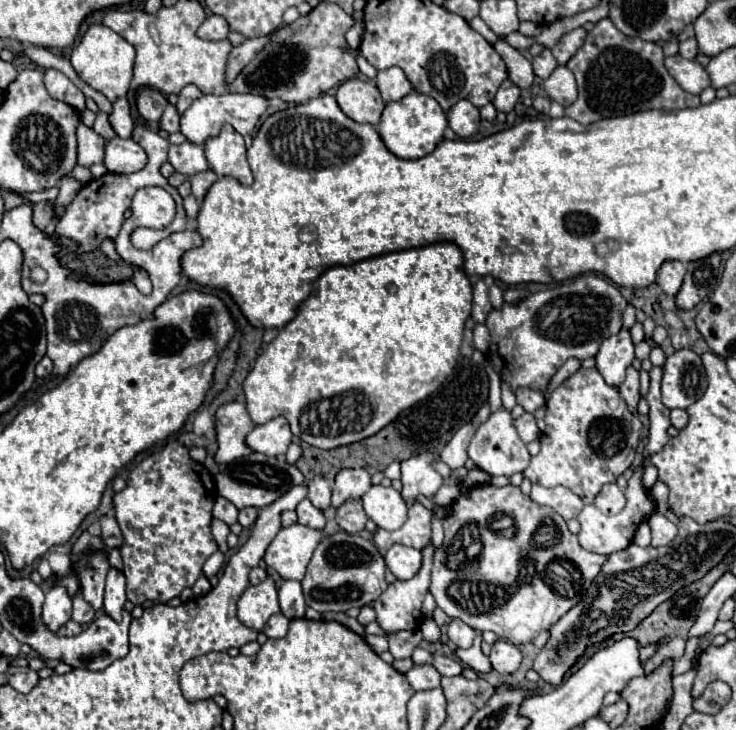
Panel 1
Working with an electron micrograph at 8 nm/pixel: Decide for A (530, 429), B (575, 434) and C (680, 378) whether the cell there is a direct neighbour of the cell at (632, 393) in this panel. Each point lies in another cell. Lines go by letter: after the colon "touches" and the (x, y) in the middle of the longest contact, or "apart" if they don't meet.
A: apart
B: touches (625, 401)
C: apart

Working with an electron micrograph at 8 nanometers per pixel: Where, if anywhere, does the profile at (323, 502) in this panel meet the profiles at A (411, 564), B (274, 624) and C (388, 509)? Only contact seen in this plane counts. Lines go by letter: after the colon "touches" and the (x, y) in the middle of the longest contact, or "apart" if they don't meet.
A: apart
B: apart
C: apart

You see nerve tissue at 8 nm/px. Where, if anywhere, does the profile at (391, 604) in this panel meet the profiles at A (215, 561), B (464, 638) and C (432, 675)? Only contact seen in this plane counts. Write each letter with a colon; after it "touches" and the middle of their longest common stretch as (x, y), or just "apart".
A: apart
B: apart
C: apart

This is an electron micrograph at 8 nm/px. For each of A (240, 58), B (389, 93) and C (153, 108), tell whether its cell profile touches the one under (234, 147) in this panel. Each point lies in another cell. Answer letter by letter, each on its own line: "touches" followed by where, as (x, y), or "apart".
A: apart
B: apart
C: apart

